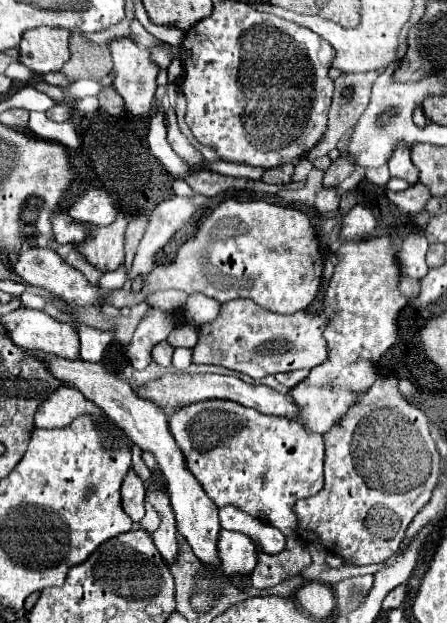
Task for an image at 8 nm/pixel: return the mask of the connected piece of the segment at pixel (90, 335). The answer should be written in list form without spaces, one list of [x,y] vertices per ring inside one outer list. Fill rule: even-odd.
[[[79,324],[79,338],[81,338],[81,360],[101,362],[103,350],[109,346],[109,342],[112,342],[113,335]]]

